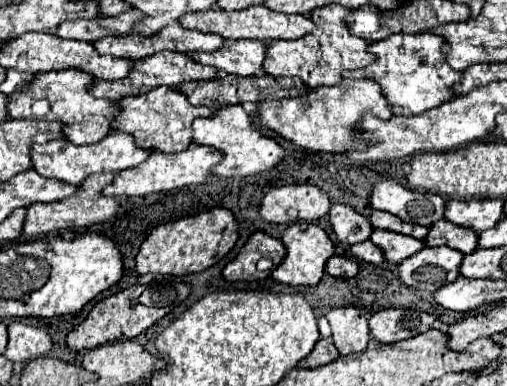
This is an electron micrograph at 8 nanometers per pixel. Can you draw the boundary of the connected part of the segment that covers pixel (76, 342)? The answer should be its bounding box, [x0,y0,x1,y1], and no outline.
[67,286,171,350]

